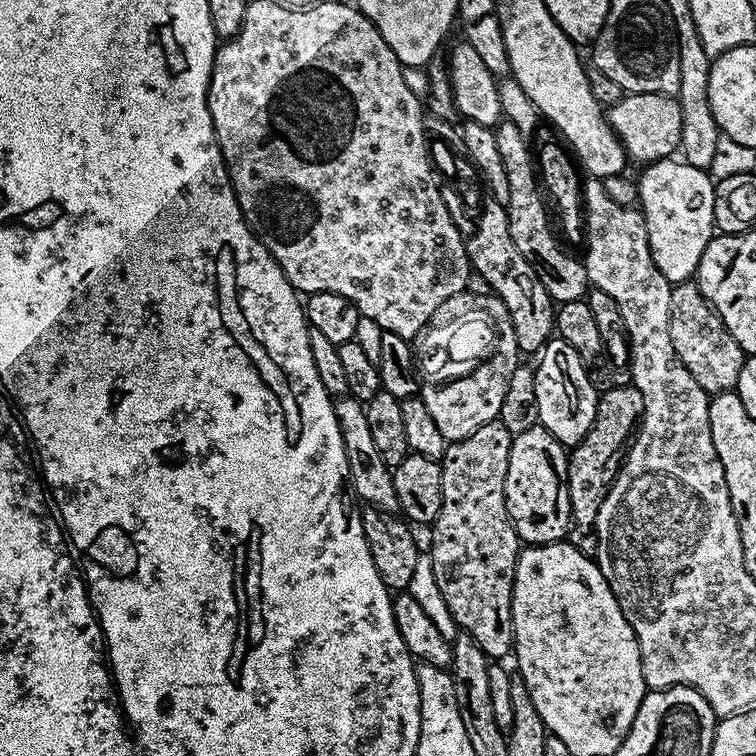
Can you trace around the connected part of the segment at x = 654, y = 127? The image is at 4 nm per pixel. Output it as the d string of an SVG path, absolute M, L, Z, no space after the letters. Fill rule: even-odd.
M633 92L625 94L617 104L611 105L607 109L606 119L620 139L625 153L647 166L654 160L671 157L679 149L683 113L676 96L664 96L661 92Z

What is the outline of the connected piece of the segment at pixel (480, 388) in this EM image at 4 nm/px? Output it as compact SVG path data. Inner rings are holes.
M498 324L502 330L502 346L500 354L488 368L488 374L474 376L468 380L423 380L418 384L418 395L426 402L426 410L434 417L438 430L442 430L445 442L470 438L478 426L493 423L502 410L502 398L506 398L506 386L510 386L510 374L514 374L517 364L521 363L522 353L514 338L512 324Z

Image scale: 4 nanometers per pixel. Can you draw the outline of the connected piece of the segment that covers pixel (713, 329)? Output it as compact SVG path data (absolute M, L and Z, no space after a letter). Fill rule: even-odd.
M694 282L672 285L670 342L674 342L674 354L682 362L682 366L690 370L694 382L698 382L704 392L715 394L735 389L738 374L742 374L746 353L742 346L738 346L738 342L734 342L734 334L726 330L722 318L718 318L718 314Z

